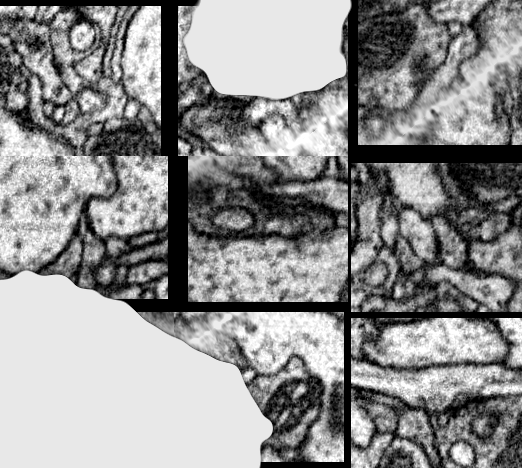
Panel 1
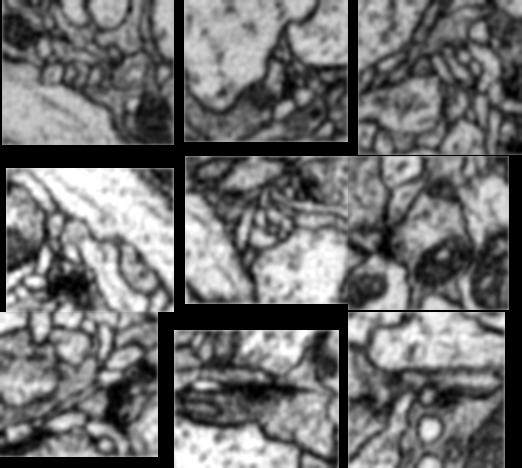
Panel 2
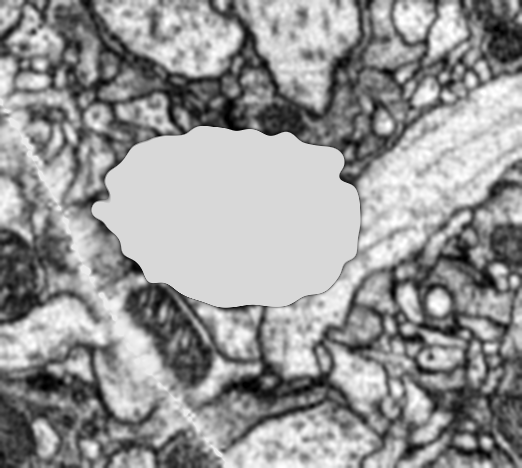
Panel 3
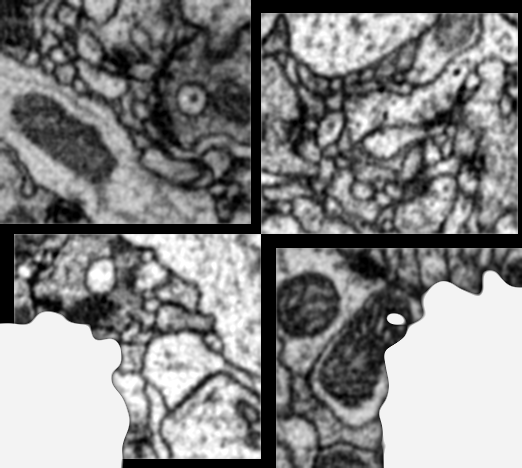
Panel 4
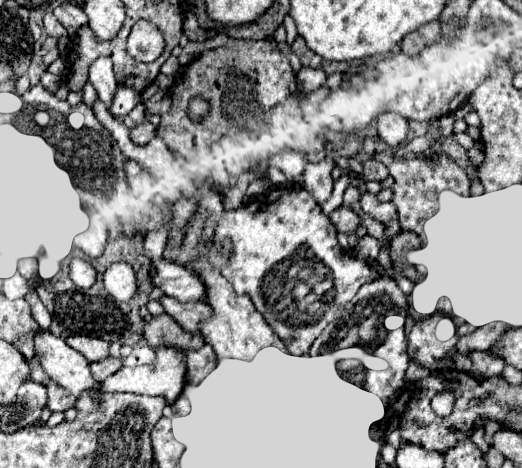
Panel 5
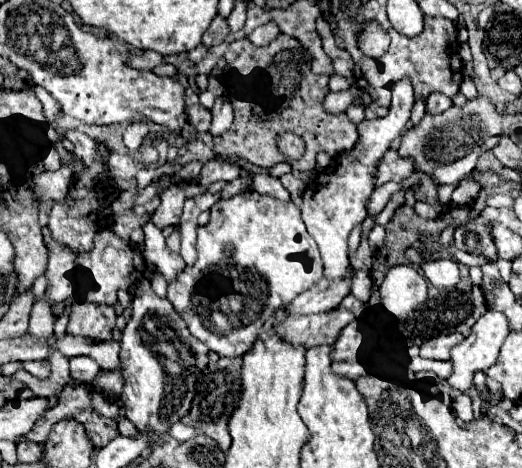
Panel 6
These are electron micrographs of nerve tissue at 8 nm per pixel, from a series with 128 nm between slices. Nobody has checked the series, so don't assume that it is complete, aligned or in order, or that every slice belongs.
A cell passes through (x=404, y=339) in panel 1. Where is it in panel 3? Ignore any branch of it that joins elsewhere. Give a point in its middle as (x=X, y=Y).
(x=47, y=331)

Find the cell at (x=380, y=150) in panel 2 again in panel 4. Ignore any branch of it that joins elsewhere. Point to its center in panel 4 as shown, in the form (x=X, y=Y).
(x=384, y=144)

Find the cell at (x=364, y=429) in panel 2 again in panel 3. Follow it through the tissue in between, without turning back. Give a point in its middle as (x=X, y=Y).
(x=126, y=392)

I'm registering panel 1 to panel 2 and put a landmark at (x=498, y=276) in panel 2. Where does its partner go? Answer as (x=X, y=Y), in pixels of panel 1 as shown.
(x=338, y=423)

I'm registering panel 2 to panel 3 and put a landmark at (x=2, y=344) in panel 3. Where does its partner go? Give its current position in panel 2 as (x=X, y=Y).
(x=498, y=350)

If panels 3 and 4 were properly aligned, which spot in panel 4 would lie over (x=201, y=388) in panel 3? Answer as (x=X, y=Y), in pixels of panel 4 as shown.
(x=337, y=394)

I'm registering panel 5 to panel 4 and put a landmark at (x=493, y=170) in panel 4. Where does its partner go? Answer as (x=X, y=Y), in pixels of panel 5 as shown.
(x=504, y=154)

